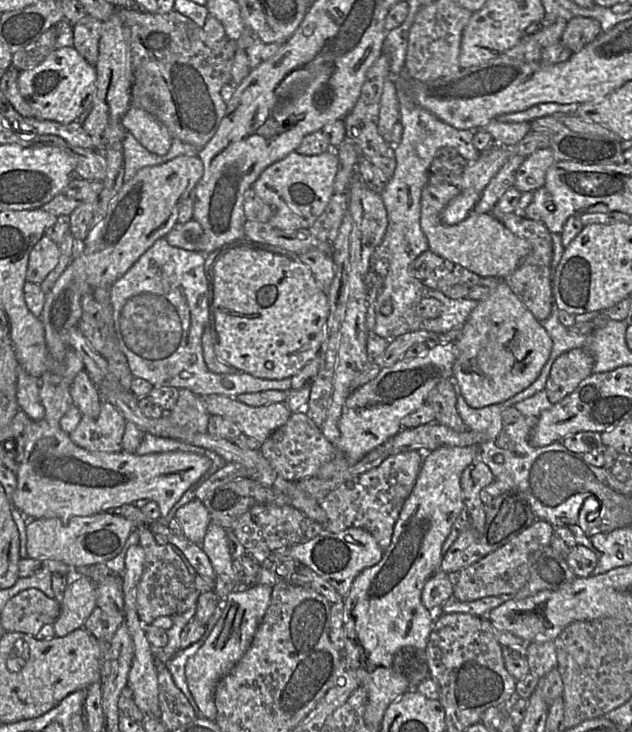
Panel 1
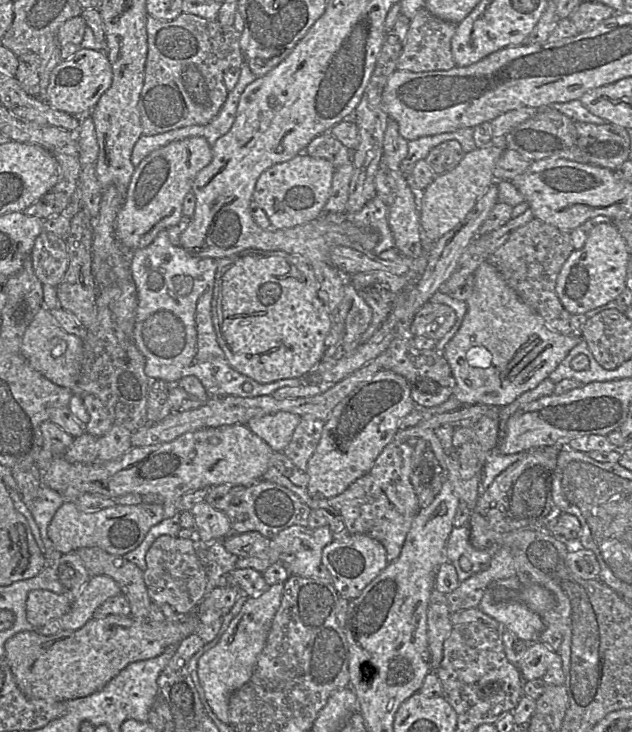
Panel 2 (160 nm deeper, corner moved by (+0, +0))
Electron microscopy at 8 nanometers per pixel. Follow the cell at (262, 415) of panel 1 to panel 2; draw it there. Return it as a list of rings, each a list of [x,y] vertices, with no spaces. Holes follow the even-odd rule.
[[[281,411],[251,419],[247,427],[263,439],[274,452],[283,452],[291,442],[300,421],[300,416]]]

